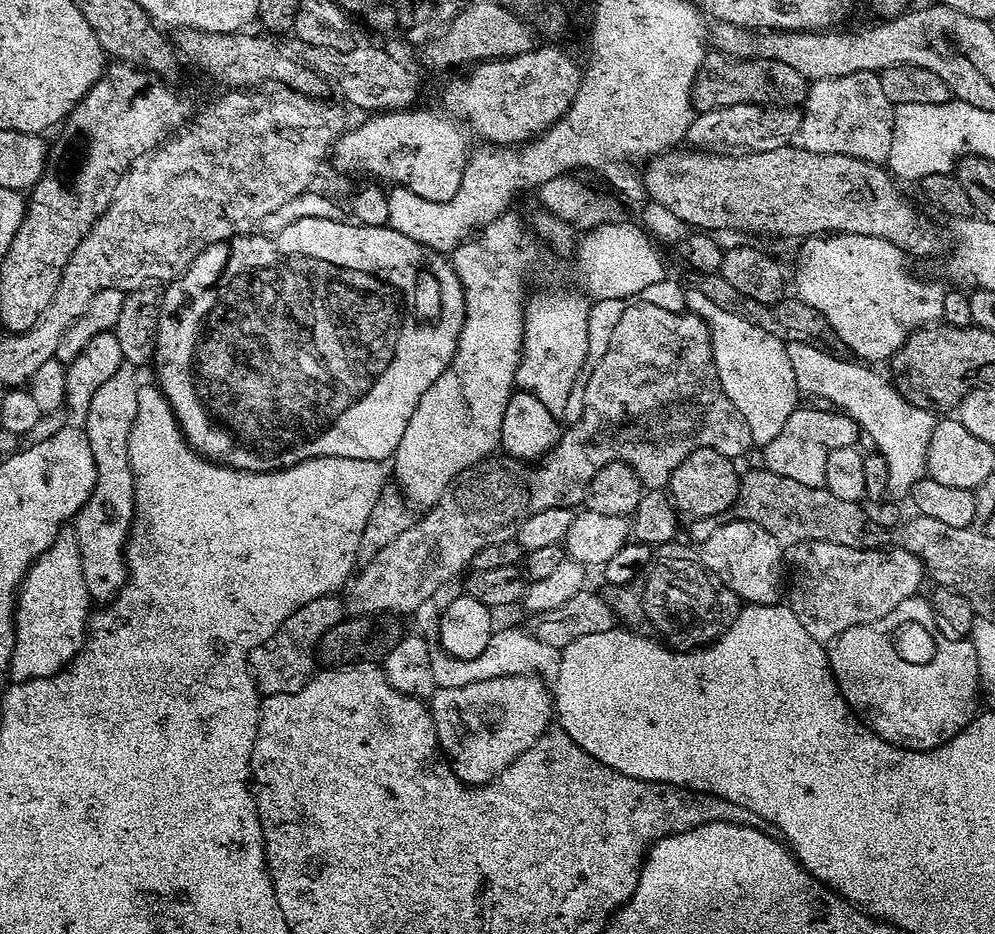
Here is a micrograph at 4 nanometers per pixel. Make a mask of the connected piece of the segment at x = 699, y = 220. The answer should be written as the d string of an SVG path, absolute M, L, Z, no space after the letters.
M785 146L776 150L766 150L765 152L749 152L743 154L730 154L734 156L722 155L716 150L669 150L661 152L660 155L651 157L643 169L642 179L644 191L647 199L654 203L660 203L666 210L676 214L687 226L696 230L707 230L712 234L721 234L729 228L732 232L769 232L772 236L800 236L799 238L819 237L821 234L844 233L846 235L868 235L874 238L885 239L907 254L913 256L932 256L940 248L940 232L936 229L936 224L924 212L919 212L910 201L904 197L904 192L899 188L901 185L894 179L891 171L887 167L871 164L858 158L850 158L846 154L818 154L799 146Z

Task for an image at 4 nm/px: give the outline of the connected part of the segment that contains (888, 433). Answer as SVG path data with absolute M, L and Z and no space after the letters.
M802 342L788 344L788 353L801 393L805 397L821 396L829 400L824 402L833 409L849 416L876 443L875 451L886 458L888 492L911 493L913 486L928 476L928 447L937 417L928 408L919 408L901 396L887 379L884 381L875 372L875 367L839 360L831 351Z

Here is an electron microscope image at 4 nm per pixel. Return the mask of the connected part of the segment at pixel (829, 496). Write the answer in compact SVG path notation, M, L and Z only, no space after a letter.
M767 470L760 472L744 472L742 484L745 489L756 488L756 496L764 500L764 505L754 514L754 520L767 531L775 533L781 542L800 542L806 540L825 540L851 548L876 550L886 536L886 529L876 524L871 515L868 516L852 500L844 496L835 496L827 487L811 488L800 486L794 478L782 478L782 474L774 474Z

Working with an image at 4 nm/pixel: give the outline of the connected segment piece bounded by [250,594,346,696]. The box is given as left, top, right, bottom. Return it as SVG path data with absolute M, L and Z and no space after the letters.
M336 594L314 598L314 602L306 602L306 606L290 614L290 618L286 618L286 622L272 637L252 651L250 667L256 689L264 696L298 691L317 671L320 639L326 630L338 626L345 616L345 601Z

